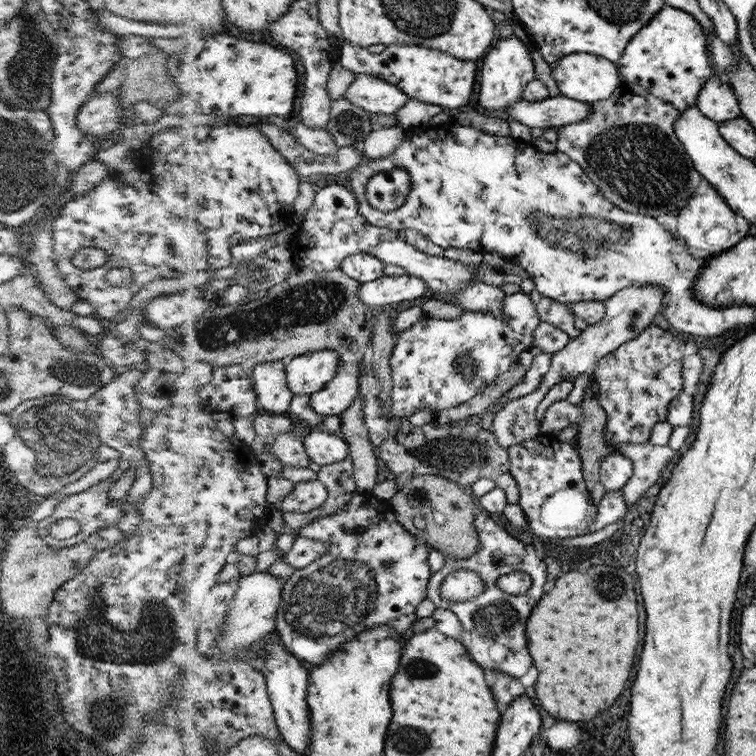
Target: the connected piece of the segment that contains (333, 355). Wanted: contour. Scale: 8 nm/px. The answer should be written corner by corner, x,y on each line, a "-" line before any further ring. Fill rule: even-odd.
338,350
310,351
300,355
286,368
290,388
298,396
308,394
311,397
336,378
343,363

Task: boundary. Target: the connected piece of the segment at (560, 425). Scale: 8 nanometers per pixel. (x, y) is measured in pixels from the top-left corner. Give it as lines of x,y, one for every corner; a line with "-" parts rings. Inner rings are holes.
567,399
554,402
545,412
540,428
545,434
558,434
570,424
584,421
582,404
570,404

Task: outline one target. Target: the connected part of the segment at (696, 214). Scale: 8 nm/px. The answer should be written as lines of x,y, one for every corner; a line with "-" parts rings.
710,185
704,194
693,194
686,200
681,209
676,212
676,230
678,236
686,245
698,250
704,250
710,255
729,251
741,242
742,236
748,234
748,220
741,214
733,212
725,198
721,196
715,186

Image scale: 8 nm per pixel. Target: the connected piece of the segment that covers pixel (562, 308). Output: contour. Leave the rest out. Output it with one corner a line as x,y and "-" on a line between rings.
532,278
522,279
520,290
530,296
533,303
537,306
538,316
541,322
548,322
560,328
574,338
580,335
581,331
574,326
574,312
567,303
558,302
540,294
536,290
535,283

